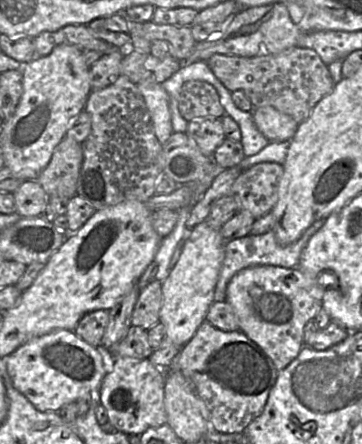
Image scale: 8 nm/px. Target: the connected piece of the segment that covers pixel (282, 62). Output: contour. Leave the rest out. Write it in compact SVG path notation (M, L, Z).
M299 46L278 54L255 57L214 54L206 63L230 92L243 91L253 108L271 106L291 116L297 123L304 121L314 106L329 94L335 85L328 66L318 53Z

